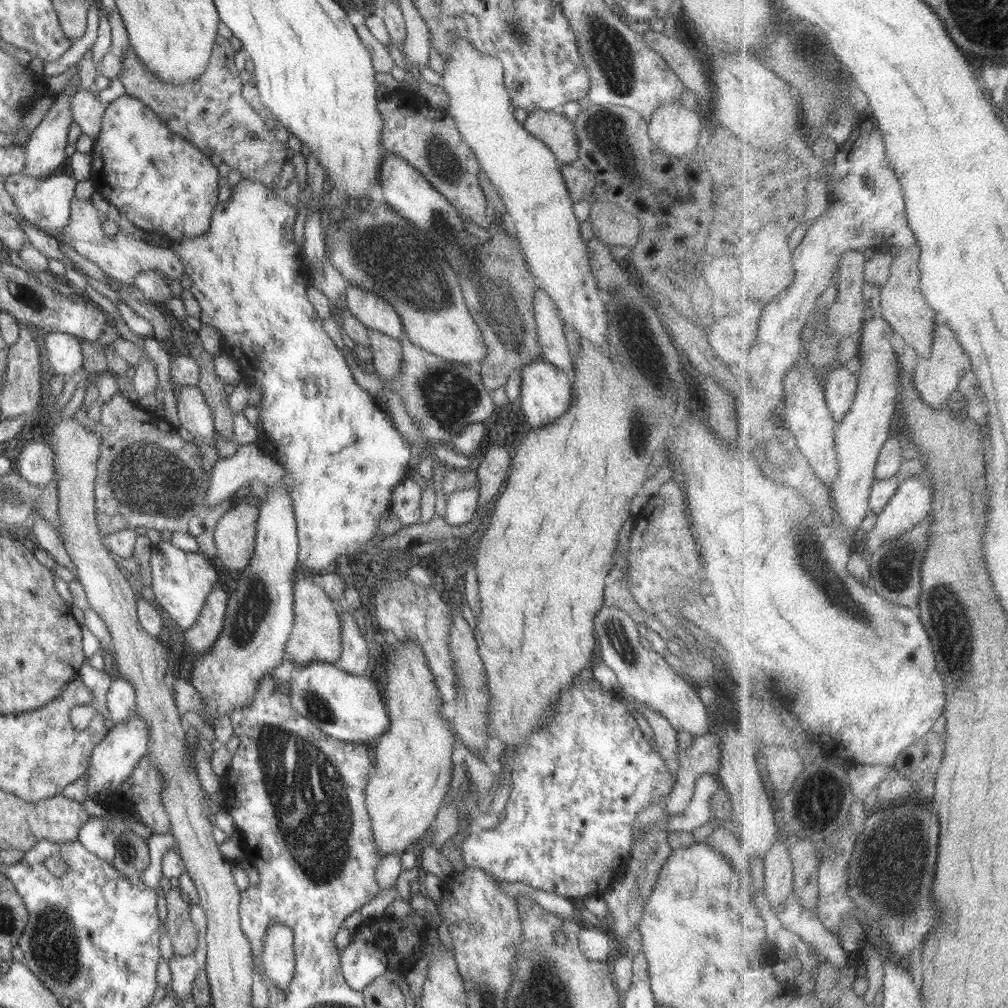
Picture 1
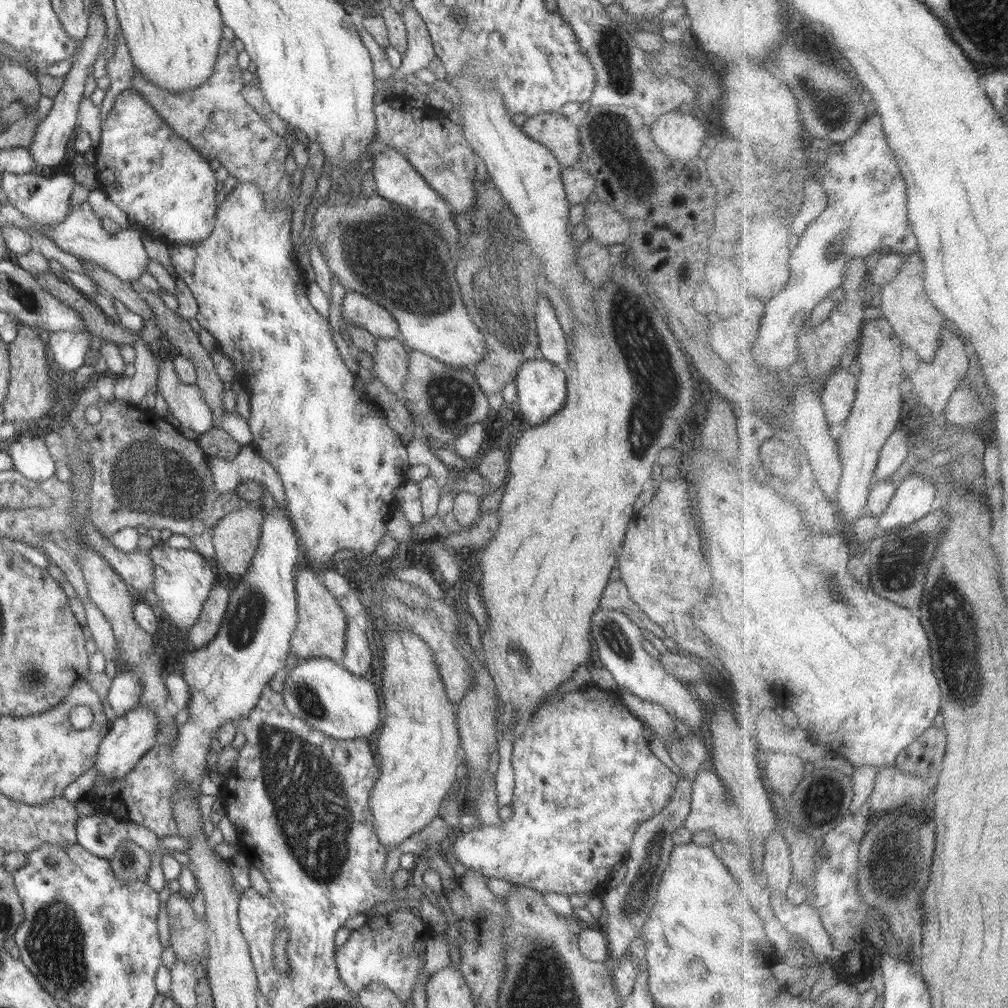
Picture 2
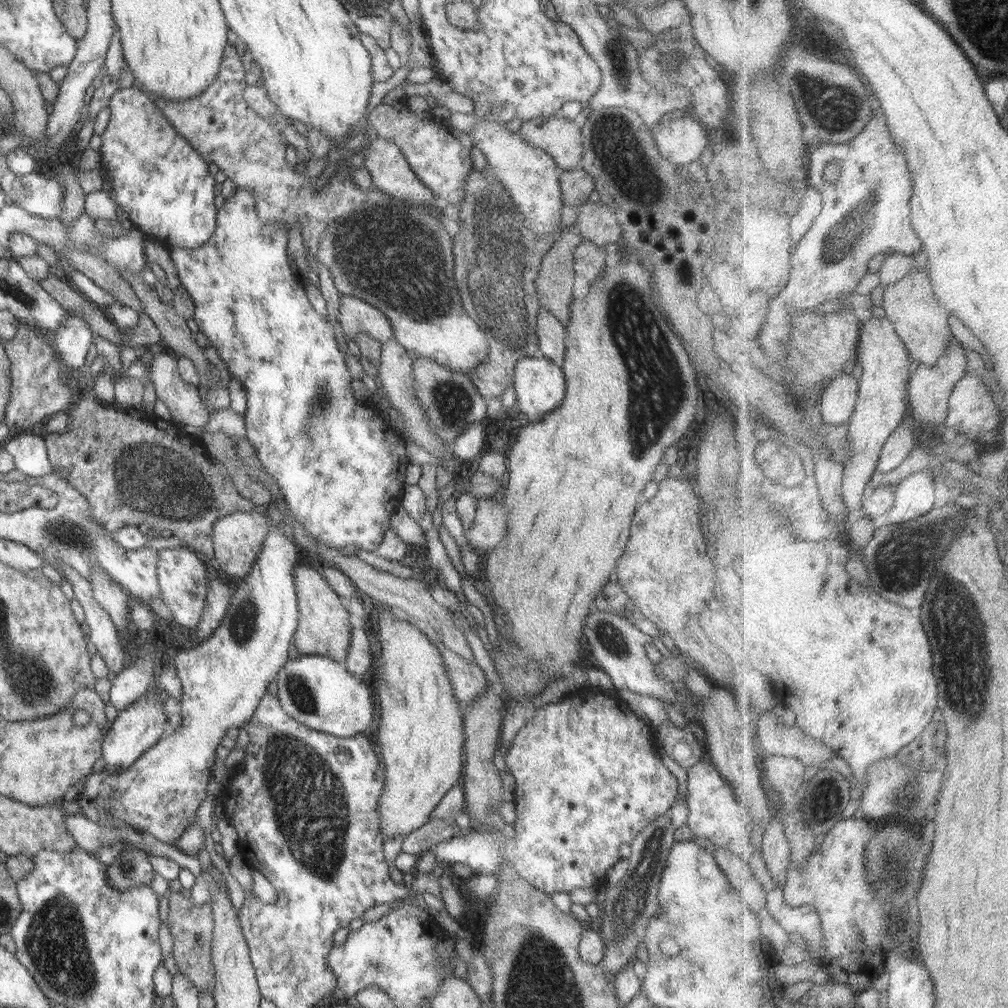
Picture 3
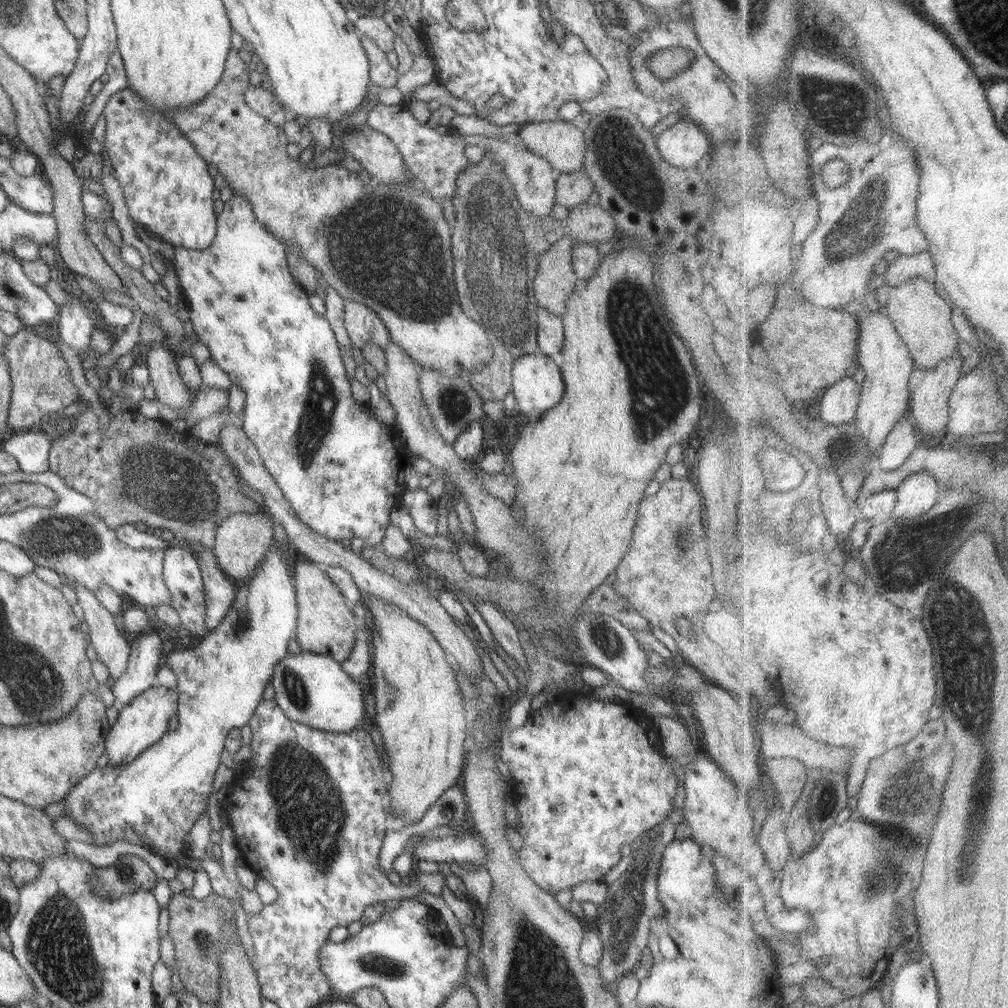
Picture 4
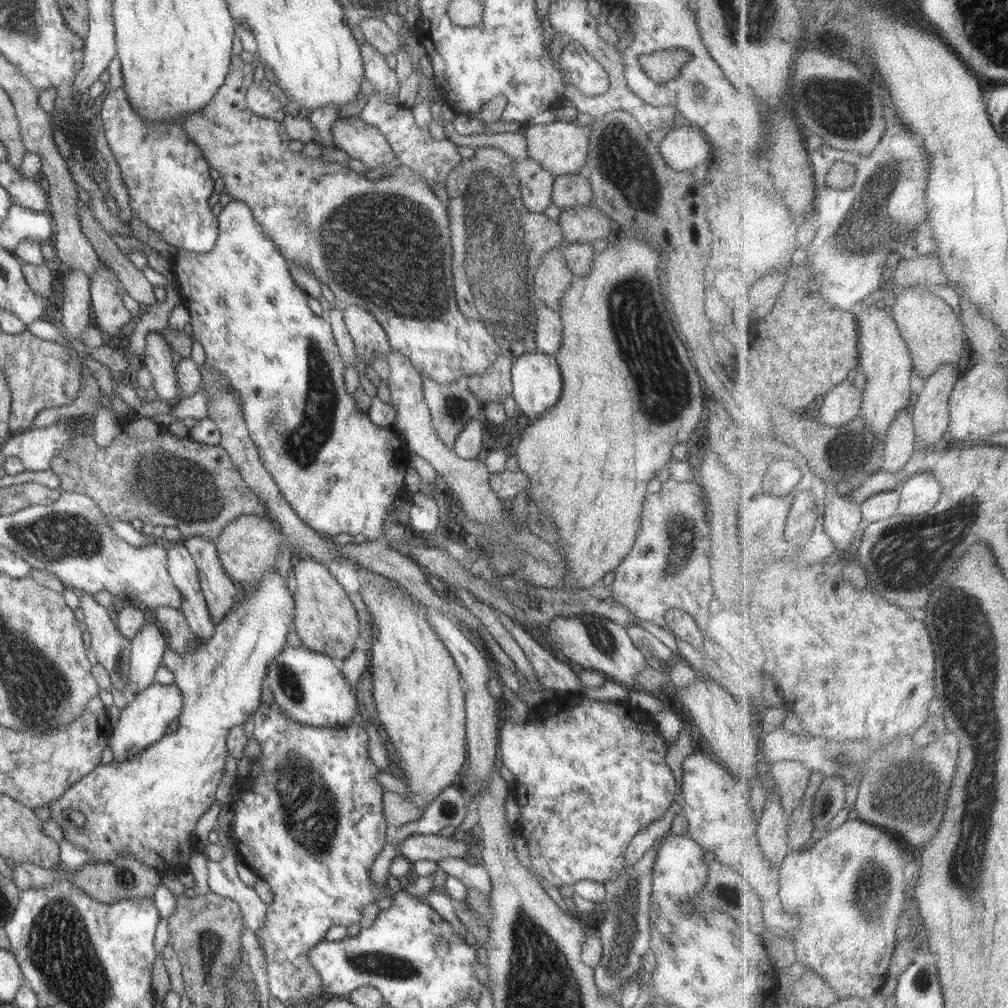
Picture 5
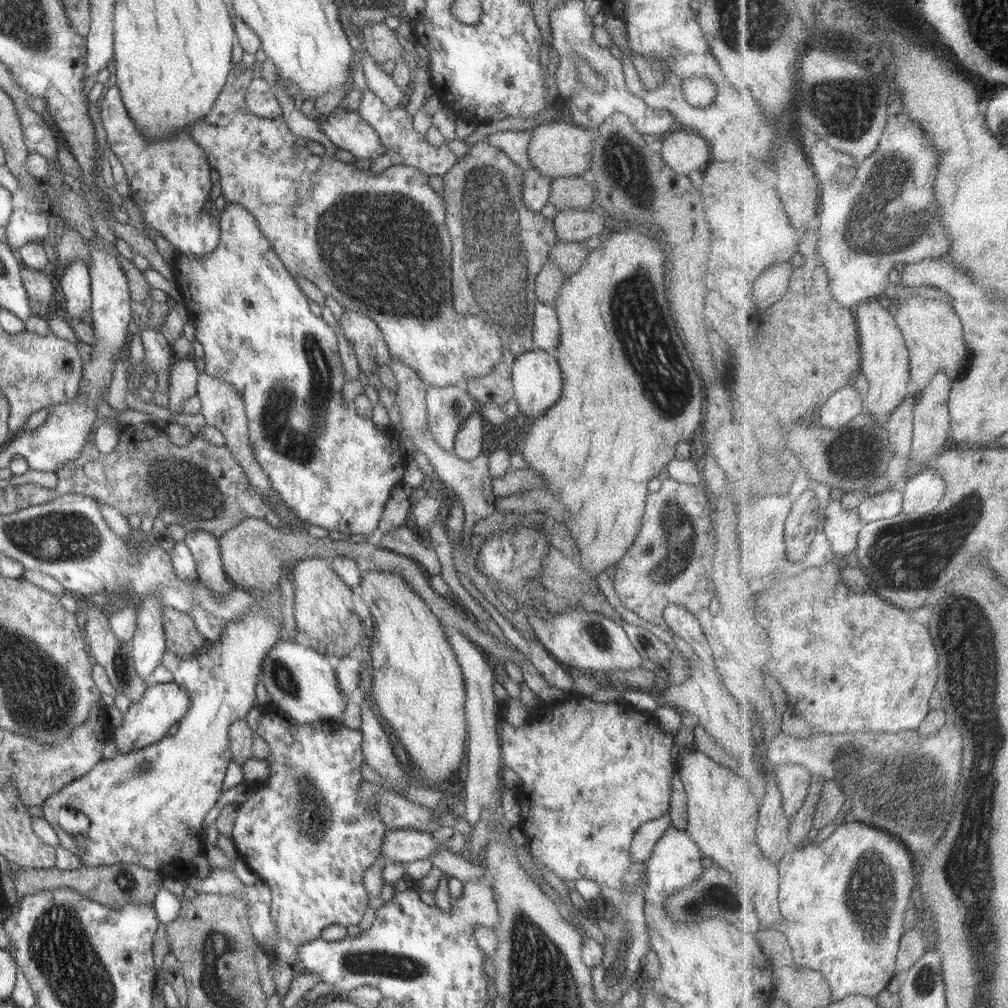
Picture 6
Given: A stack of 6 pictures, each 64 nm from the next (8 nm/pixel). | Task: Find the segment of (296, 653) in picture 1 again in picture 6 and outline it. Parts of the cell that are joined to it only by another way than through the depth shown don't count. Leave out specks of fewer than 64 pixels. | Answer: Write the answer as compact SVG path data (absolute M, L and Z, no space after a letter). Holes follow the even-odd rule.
M314 557L292 564L294 575L294 620L298 630L310 641L310 648L320 654L332 654L343 659L364 642L362 620L356 613L352 588L332 570L328 559Z

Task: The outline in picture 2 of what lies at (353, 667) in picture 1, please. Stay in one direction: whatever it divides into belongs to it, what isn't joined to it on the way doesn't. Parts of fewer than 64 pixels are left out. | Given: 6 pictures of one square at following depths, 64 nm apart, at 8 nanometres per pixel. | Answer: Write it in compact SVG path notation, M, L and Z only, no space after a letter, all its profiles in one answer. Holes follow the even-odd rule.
M347 618L347 624L344 658L339 664L348 672L363 677L370 664L370 650L364 638L366 632L362 634L362 630L350 618Z

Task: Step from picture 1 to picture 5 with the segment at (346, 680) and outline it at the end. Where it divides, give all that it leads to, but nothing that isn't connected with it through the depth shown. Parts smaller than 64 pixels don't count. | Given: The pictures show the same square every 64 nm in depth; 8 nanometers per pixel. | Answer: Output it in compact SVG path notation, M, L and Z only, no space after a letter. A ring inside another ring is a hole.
M285 644L284 650L274 656L274 660L268 664L266 672L266 684L272 689L274 702L280 705L280 709L292 720L303 724L320 726L320 728L346 728L352 722L357 708L362 708L361 703L356 703L356 695L352 685L346 681L344 673L334 665L334 659L316 652L304 645L292 646Z

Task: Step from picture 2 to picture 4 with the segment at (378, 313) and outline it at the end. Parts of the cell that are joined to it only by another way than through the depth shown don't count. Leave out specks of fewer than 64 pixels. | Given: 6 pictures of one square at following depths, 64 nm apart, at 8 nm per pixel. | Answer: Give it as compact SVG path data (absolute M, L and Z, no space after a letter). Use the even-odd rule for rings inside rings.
M344 300L342 320L352 344L361 350L364 343L378 344L384 349L391 341L384 321L362 303Z

